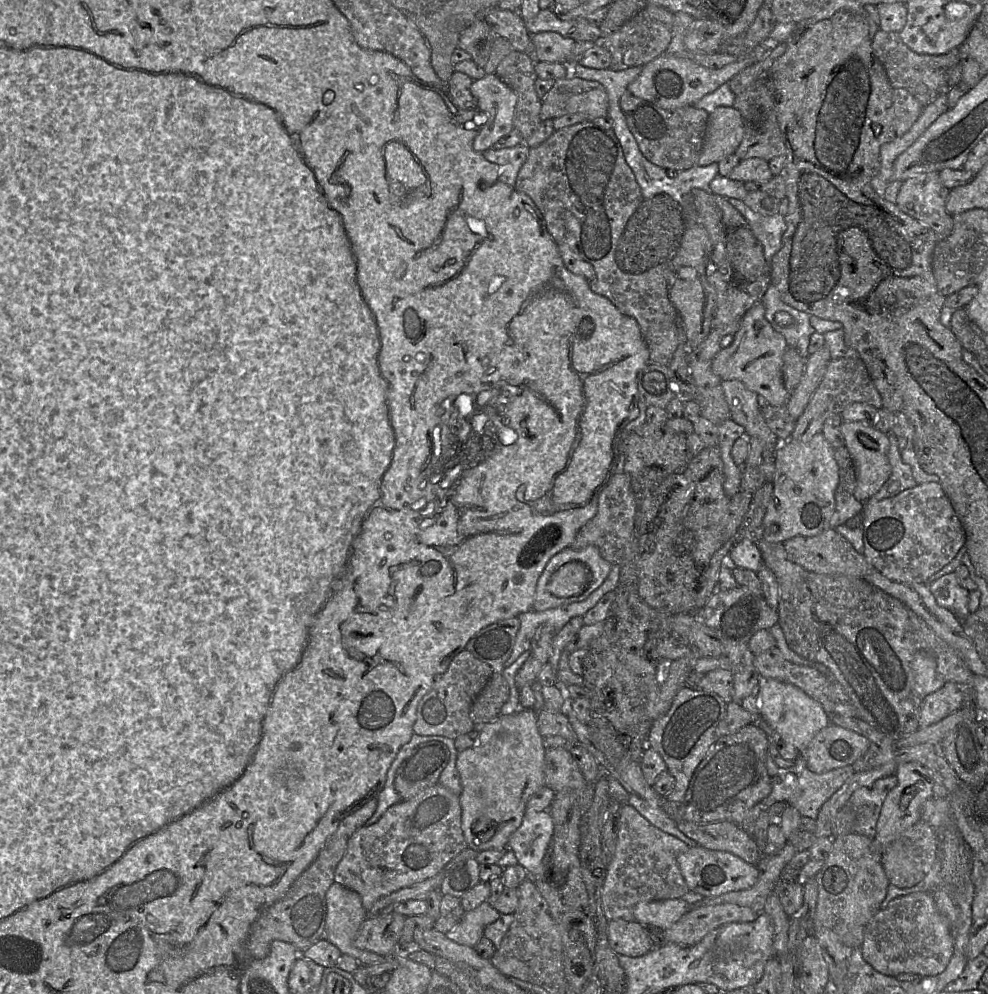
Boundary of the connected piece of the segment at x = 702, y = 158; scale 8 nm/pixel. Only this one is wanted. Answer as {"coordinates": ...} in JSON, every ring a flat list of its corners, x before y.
{"coordinates":[[718,107,709,114,704,144,696,162,698,166,718,163,734,154,744,135,740,113,732,107]]}

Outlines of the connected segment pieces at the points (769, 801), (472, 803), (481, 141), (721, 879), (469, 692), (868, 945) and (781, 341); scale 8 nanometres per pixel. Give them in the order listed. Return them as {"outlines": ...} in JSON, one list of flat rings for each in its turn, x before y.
{"outlines":[[[772,757,766,759,766,768,771,780,772,790,770,795,760,804,761,811,767,811,773,804,788,802,790,807,795,807,801,817,816,821,823,805,838,791,855,771,853,765,831,770,824,774,816,774,807,768,805,760,798,757,790,770,778,768]],[[520,708,516,712,509,715,501,714,496,719,476,728,479,730,478,741,475,745,460,751,457,758,457,768,460,772,463,786,463,791,460,794,460,803,462,808,462,831,468,847,477,852,481,852,489,849,506,848,511,834,521,825,529,798,540,788,545,786,544,764,546,749,544,747,544,737,538,730,537,712,533,709]],[[496,74,473,80,471,93,478,112,487,115,487,122,473,141,473,149,483,153,514,128,514,111,517,94]],[[700,846,689,847,678,855,677,863,689,890,705,897,750,889,759,878,759,869,756,866,731,853,712,851]],[[467,649,459,652,447,670,437,677,431,689,420,700,413,726,414,733,456,739,458,736,472,731,475,728,475,723,470,717,472,705,493,673,491,666,477,659]],[[915,892,897,897,886,909,876,913,865,930,861,952,864,960,884,975,894,977,902,973,937,975,942,973,950,962,954,952,954,939,949,924,936,908,933,895,929,892]],[[759,301,743,316,730,343,711,360,711,368,723,381,741,382,747,389,755,392,764,404,783,406,787,404,790,395,784,387,782,371,787,347,785,337,766,319,765,307]]]}

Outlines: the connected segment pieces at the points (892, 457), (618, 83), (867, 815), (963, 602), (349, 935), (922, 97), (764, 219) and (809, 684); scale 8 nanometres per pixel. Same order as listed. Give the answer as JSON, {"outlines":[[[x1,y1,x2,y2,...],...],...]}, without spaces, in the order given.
{"outlines":[[[890,432,888,434,888,438,888,460,891,465,891,474,880,490,871,497,875,501,894,497,904,490,913,488,917,485,912,475,911,467,901,459,900,452,897,447,896,435]],[[569,63,570,73,581,79,596,81,604,86,608,95,608,116,614,121,620,98,627,91,627,87,642,72,643,66,630,67,621,71,611,69,593,69,578,63]],[[890,775,854,792,851,797,851,804,856,812,853,833,875,840,876,826,884,801,897,783,897,776]],[[950,573,940,577,929,585,929,590,937,604,952,612,963,625,970,614,969,592,959,585,956,575]],[[334,882,327,890,326,904,326,922,321,939,331,942,342,954,352,956,362,966,386,960,386,957,354,945,354,939,367,918,361,898,356,892]],[[878,29,871,39,871,45,875,56,884,67,892,87,906,89,923,107,933,102,939,95,947,93,949,73,961,61,958,47,941,55,915,53,904,44,899,32]],[[727,199,748,222,754,236,763,247,765,259,771,262,782,246,782,237,786,229,785,215,788,211,788,199,780,200,779,211,772,216,763,216,749,208,743,200]],[[777,647,755,655,754,665,762,680,775,679,792,684,819,702,828,715,832,714,830,681,818,670,787,661]]]}

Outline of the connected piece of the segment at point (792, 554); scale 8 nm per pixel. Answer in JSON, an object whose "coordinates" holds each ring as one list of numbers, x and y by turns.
{"coordinates":[[834,528,813,537,793,537,784,543,784,547,788,560,818,574,865,578,868,569,871,568,864,556,857,553]]}

